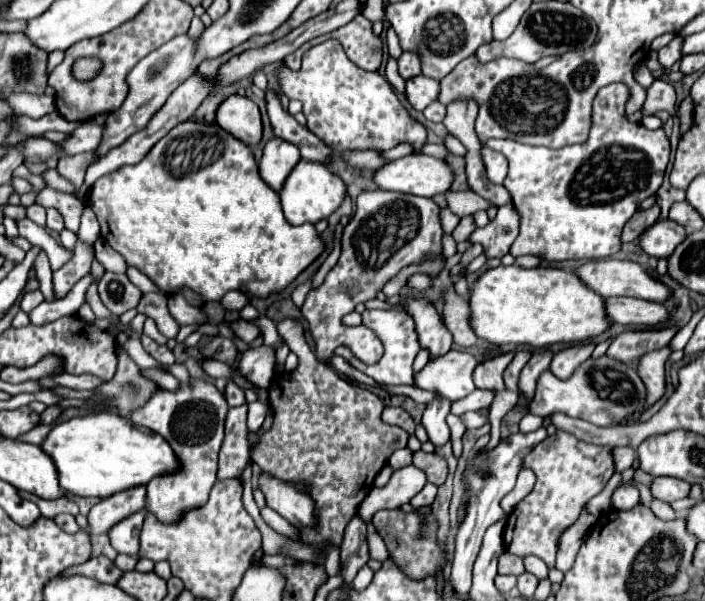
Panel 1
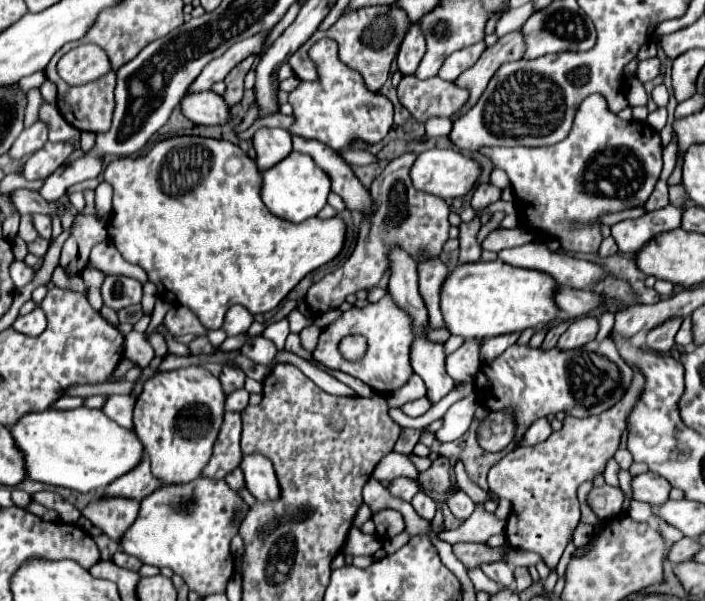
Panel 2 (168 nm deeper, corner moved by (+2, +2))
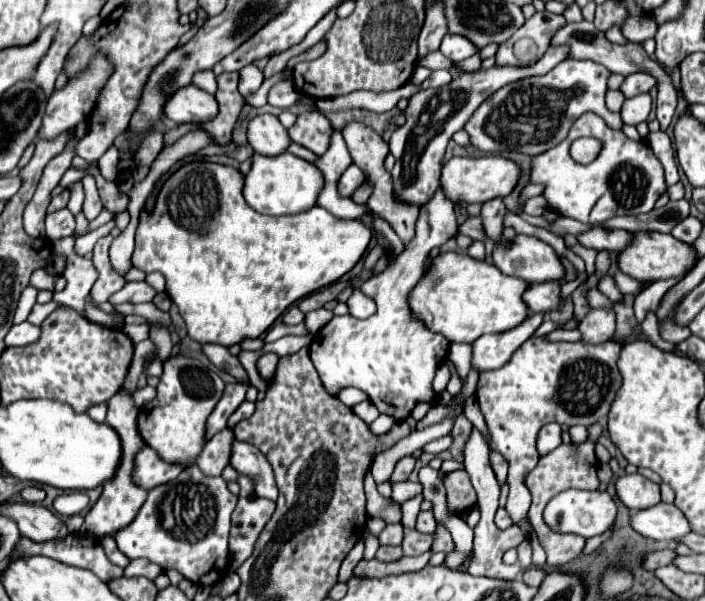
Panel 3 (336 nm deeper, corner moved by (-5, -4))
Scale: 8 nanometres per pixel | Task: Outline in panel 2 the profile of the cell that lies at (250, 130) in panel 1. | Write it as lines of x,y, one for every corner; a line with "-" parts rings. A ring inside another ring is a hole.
213,91
185,95
181,99
181,109
183,115
197,125
225,125
233,119
225,99

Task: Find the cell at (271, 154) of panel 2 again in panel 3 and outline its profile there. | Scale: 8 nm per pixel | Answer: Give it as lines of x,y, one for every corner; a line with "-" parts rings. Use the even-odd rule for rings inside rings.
262,113
248,123
248,143
256,153
274,157
284,153
292,141
288,139
288,131
278,121
278,117

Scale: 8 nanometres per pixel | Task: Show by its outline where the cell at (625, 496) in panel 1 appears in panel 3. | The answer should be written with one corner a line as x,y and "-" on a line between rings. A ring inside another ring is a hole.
568,489
560,495
552,497
544,507
544,521
546,525
556,533
574,533
584,539
602,535
612,527
616,519
616,503
614,499
604,491
580,491
580,489

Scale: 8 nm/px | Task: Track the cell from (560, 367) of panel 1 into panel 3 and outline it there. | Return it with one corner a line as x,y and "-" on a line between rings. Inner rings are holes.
590,309
588,315
580,321
578,331
584,337
584,343
604,343
612,337
616,327
612,309

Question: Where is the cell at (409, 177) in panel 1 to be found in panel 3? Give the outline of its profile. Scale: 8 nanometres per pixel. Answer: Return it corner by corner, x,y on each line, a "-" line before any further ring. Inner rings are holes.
452,157
448,163
444,163
442,167
442,177
440,177
440,185
444,189
444,193
452,199
452,201
466,201
466,203
486,203
490,199
496,197
506,197
512,193
512,189
518,185
520,181
520,165
512,159
506,157

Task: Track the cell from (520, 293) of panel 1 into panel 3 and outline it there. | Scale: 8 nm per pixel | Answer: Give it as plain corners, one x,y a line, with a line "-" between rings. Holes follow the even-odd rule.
446,251
432,259
428,273
424,277
420,277
416,287
410,291
408,305
410,305
414,319
420,319
428,329
436,331
438,335
444,335
448,341
474,343
480,335
508,331
508,329
520,325
528,317
528,307
522,301
524,287
528,287
528,283
524,283
522,279
514,279
510,275
504,275
502,271
498,271
498,267
494,267
486,261
472,259
466,253
460,255
456,251

